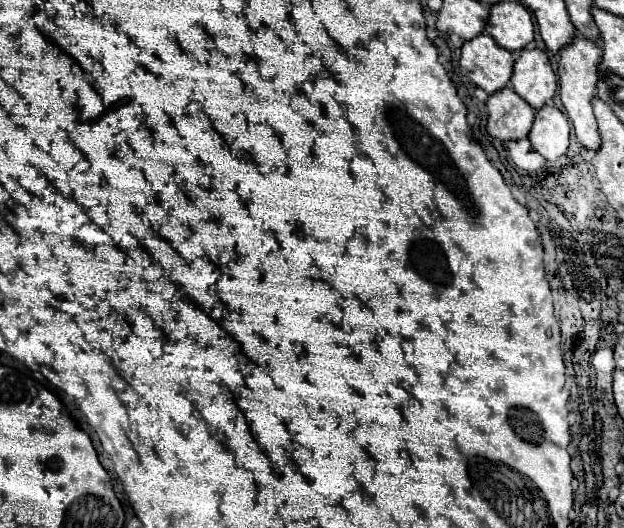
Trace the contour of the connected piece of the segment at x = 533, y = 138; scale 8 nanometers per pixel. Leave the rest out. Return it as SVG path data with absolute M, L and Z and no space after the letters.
M544 104L536 110L536 120L528 134L530 144L546 160L556 160L568 148L570 124L566 116L552 104Z

